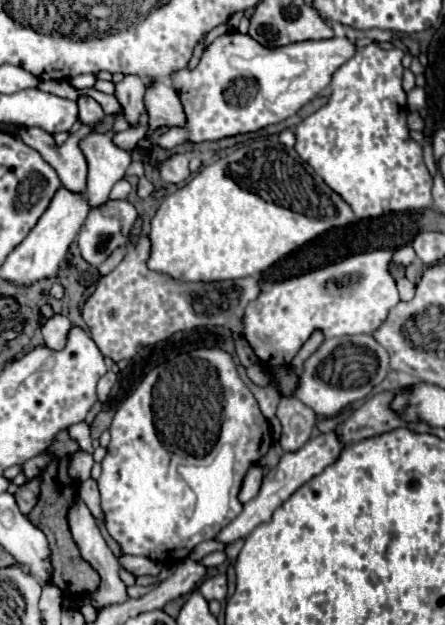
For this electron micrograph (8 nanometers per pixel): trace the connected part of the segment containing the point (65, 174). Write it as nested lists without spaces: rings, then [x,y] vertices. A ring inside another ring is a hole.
[[[16,125],[18,137],[32,149],[36,149],[44,161],[58,173],[62,185],[70,191],[84,191],[86,187],[86,159],[78,149],[78,141],[68,137],[62,145],[54,141],[54,135],[42,127]]]

